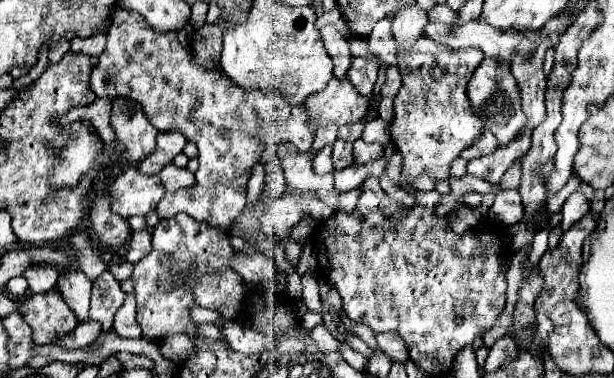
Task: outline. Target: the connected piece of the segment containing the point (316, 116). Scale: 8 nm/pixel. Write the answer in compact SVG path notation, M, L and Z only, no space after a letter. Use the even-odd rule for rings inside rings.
M333 77L325 89L307 97L303 107L307 109L309 121L317 131L327 123L335 123L341 127L347 123L361 121L369 111L369 101L361 97L347 79L337 81Z

